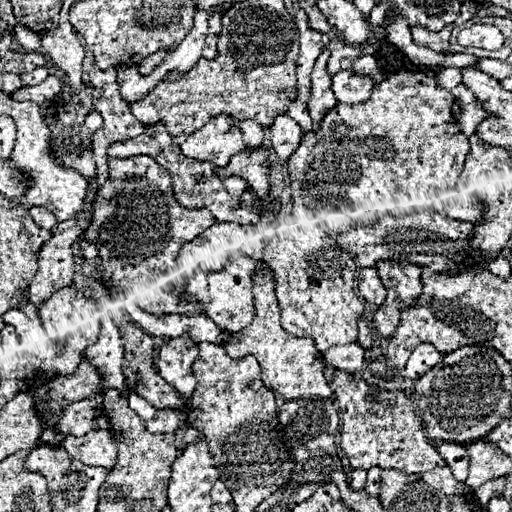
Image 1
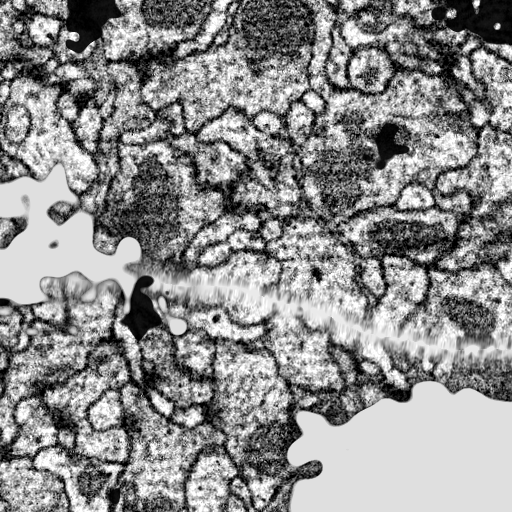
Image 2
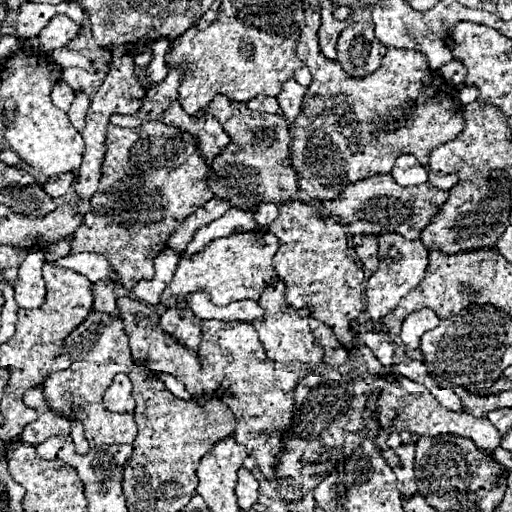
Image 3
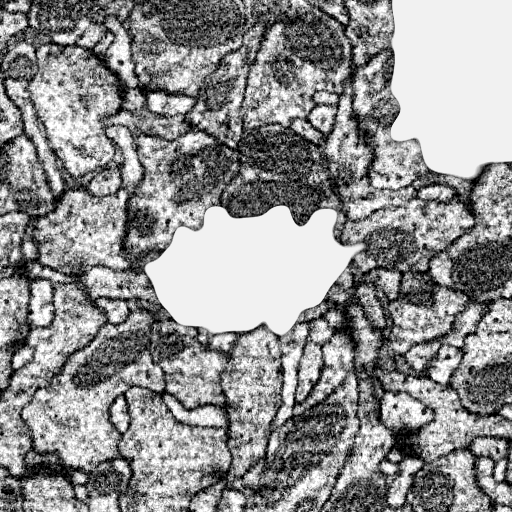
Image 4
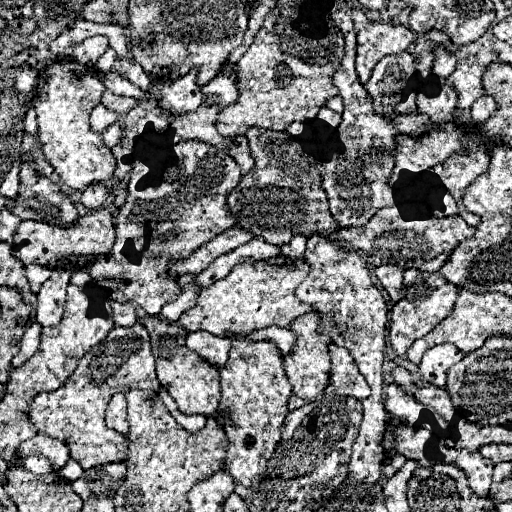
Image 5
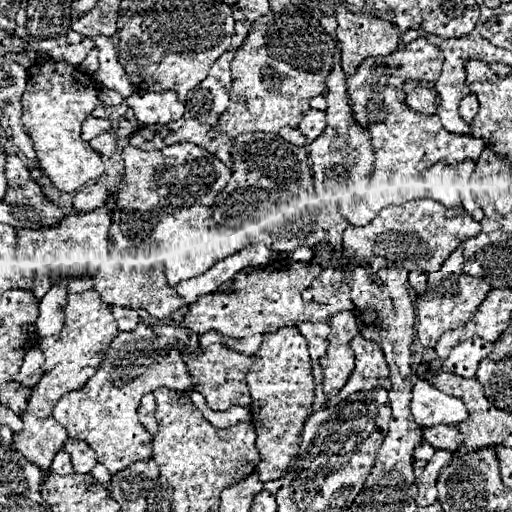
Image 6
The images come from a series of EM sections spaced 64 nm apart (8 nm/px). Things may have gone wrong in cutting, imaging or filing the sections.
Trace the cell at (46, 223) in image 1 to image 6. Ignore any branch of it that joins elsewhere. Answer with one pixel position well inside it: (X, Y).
(91, 197)

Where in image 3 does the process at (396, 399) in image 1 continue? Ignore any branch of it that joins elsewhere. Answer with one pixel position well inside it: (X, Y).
(403, 405)

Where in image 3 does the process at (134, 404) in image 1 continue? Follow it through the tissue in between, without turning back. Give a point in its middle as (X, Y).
(171, 384)

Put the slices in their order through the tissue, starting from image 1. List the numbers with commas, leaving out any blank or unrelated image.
1, 2, 3, 5, 6, 4

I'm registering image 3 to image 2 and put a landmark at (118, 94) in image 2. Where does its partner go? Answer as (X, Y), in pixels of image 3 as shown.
(109, 79)

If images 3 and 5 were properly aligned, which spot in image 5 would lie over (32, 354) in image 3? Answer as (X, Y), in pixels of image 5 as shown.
(54, 371)

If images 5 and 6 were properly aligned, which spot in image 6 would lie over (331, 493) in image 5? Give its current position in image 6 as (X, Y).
(362, 488)

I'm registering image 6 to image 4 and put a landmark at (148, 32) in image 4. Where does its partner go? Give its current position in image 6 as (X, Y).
(134, 40)

